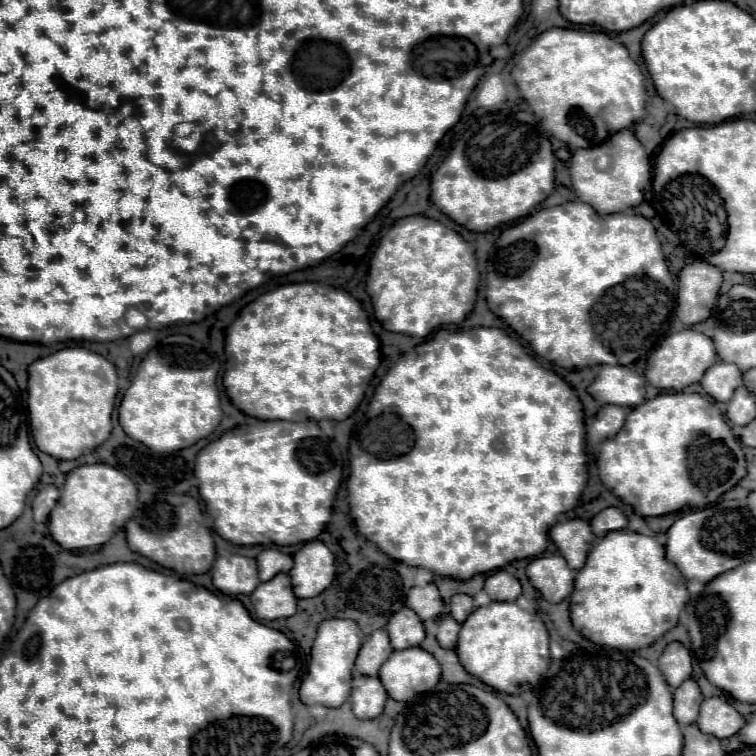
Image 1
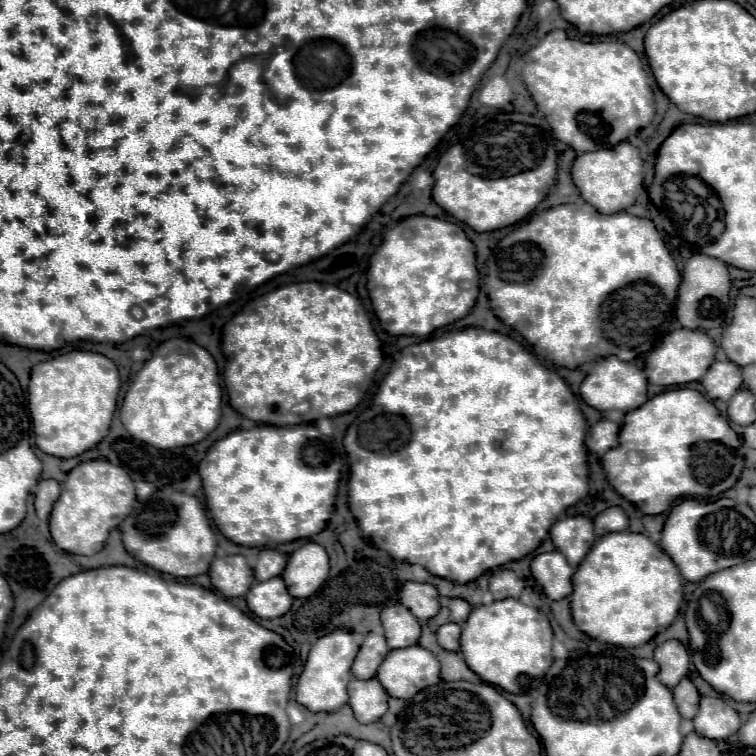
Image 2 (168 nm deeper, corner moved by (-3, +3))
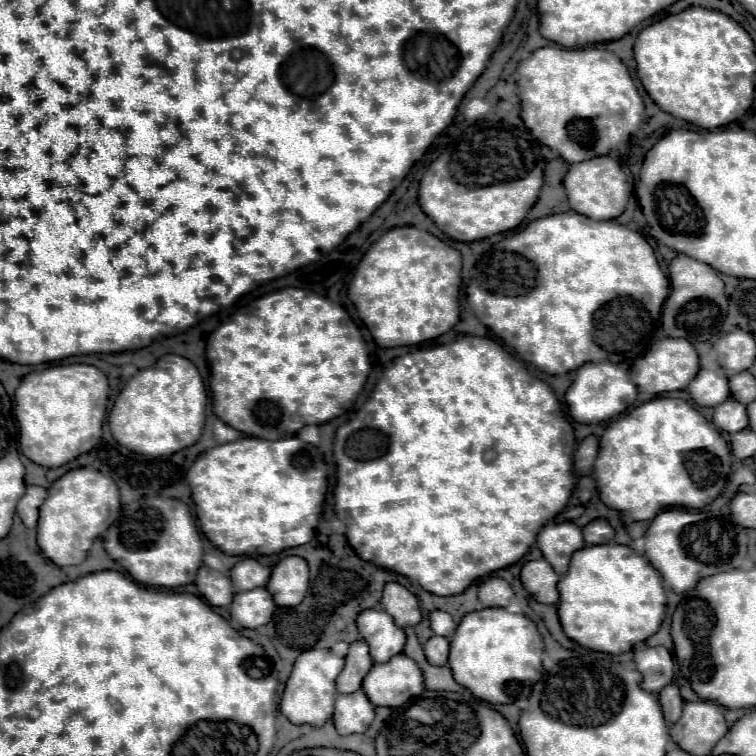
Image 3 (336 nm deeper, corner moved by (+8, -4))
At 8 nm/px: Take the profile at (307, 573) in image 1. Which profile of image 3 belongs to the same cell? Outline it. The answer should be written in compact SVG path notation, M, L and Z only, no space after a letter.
M299 556L283 558L271 572L267 584L269 594L277 606L293 608L297 606L309 588L309 566Z

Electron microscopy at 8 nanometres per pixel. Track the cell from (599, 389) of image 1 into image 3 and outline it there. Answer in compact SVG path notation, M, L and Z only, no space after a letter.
M613 362L583 364L577 370L575 382L565 392L569 414L575 422L581 422L581 424L595 424L595 422L603 422L613 416L619 416L621 412L625 412L635 404L635 398L637 398L637 386L629 380L629 372Z

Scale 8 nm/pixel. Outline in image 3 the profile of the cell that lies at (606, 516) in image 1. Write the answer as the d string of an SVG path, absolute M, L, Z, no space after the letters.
M599 518L599 520L589 522L589 524L583 528L583 536L585 536L585 542L587 542L587 544L607 544L607 542L613 540L615 532L613 532L613 528L609 526L607 520Z

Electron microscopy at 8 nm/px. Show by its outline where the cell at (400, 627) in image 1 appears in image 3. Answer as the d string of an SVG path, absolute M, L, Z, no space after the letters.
M381 608L359 612L357 628L369 644L373 662L391 660L405 646L405 632L397 624L393 624L393 618Z

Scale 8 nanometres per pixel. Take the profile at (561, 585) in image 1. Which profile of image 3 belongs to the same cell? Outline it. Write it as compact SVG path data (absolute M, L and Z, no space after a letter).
M545 558L525 562L521 568L521 582L525 590L541 604L555 604L557 602L557 582L559 576L549 568Z

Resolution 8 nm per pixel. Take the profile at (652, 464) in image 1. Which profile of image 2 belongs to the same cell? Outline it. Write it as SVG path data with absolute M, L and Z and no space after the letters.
M686 387L668 389L646 401L640 409L628 411L618 441L620 445L602 457L602 467L610 485L646 515L670 511L672 505L684 497L718 497L738 481L744 469L744 457L738 451L742 441L728 419L722 417L718 407L700 391Z

